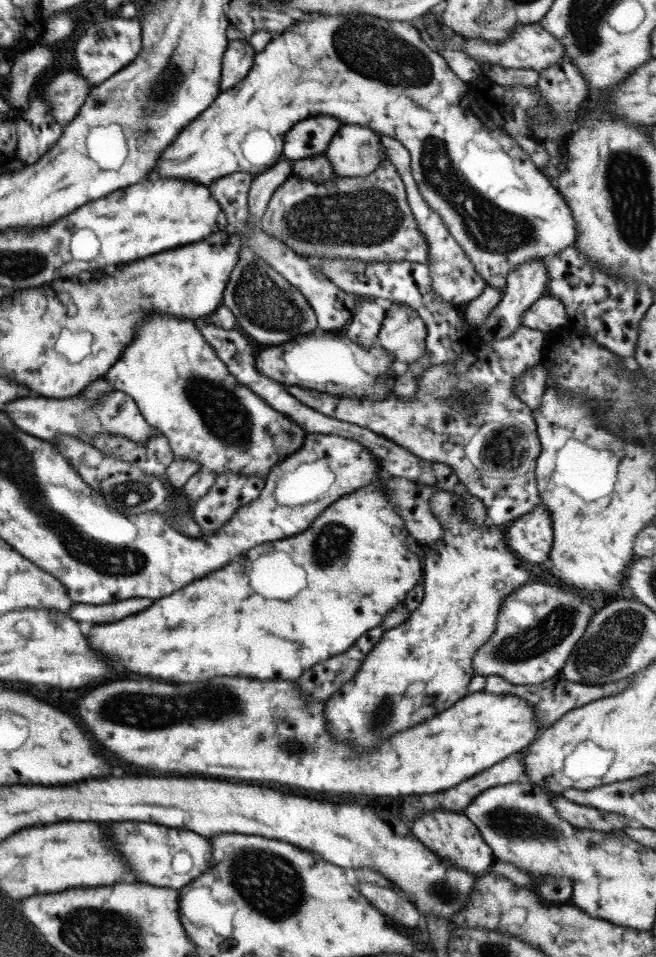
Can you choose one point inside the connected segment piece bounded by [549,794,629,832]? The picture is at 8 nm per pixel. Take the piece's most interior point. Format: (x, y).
(585, 817)

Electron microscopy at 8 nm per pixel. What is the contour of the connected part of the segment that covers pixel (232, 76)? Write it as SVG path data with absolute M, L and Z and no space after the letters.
M229 39L222 54L220 66L219 91L227 91L237 84L251 68L253 62L253 49L245 40Z

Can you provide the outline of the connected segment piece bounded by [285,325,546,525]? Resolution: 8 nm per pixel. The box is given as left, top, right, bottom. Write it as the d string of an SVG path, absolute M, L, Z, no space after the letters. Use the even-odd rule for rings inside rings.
M521 325L515 332L511 332L511 336L502 339L486 338L478 345L470 344L453 364L433 366L419 373L415 392L406 401L392 391L401 371L397 368L387 370L384 379L387 394L381 400L371 400L363 396L356 400L337 398L327 393L317 394L311 390L303 390L299 386L285 387L286 391L295 396L301 404L325 416L367 428L429 463L445 464L453 470L458 482L466 488L466 491L485 505L488 522L491 525L504 524L531 512L540 504L534 475L534 463L540 453L540 442L536 436L533 412L513 394L512 386L514 378L520 377L527 368L535 368L539 363L543 363L546 346L544 336L545 334L540 331ZM461 395L481 395L482 400L470 406L462 406L462 402L458 400Z

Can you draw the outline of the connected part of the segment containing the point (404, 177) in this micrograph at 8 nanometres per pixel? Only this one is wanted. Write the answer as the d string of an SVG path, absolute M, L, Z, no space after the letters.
M377 135L385 150L386 157L396 168L396 173L405 186L404 191L406 192L408 207L415 219L417 230L422 234L426 242L428 250L426 265L429 269L428 275L431 287L433 287L433 293L443 303L449 303L450 305L462 308L471 300L477 298L479 294L483 293L483 290L487 286L483 282L483 279L474 271L472 264L470 264L468 258L464 255L463 249L460 248L448 233L440 216L424 203L423 197L419 194L410 171L410 156L408 150L392 138L386 137L385 135Z

